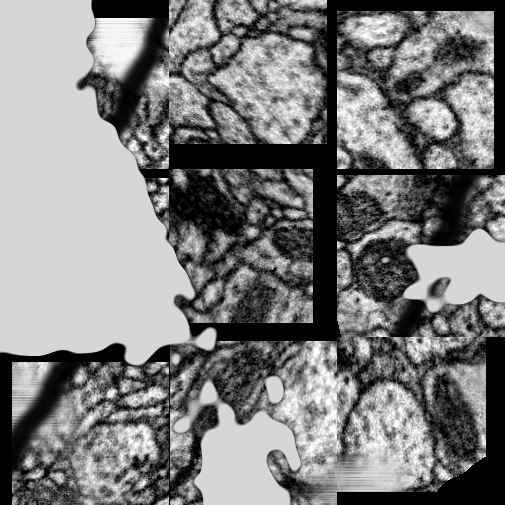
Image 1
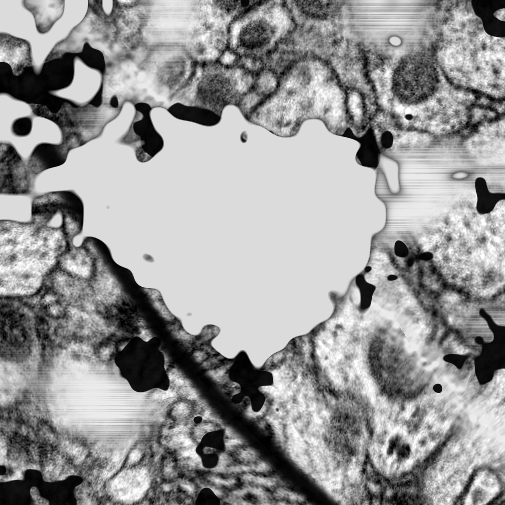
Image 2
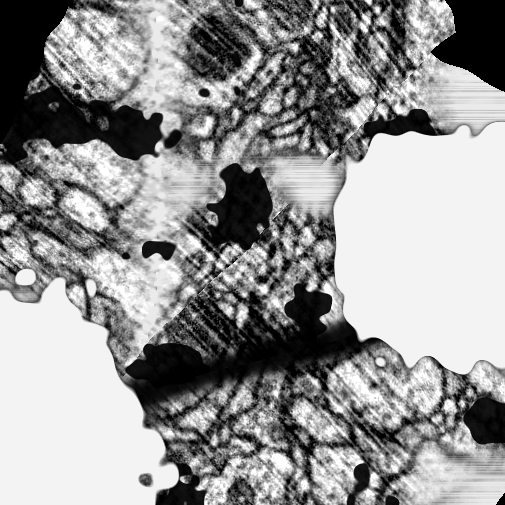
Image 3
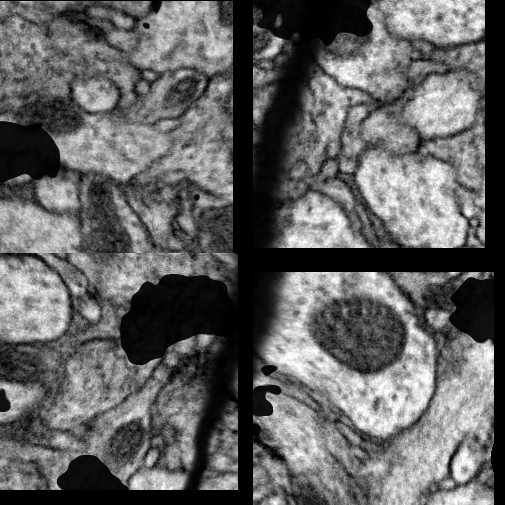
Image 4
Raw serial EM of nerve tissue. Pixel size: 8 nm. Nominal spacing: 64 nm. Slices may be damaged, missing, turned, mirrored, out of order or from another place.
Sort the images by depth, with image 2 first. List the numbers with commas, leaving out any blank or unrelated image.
2, 4, 1, 3

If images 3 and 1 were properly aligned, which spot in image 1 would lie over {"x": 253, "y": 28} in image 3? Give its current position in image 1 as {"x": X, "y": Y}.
{"x": 277, "y": 270}

